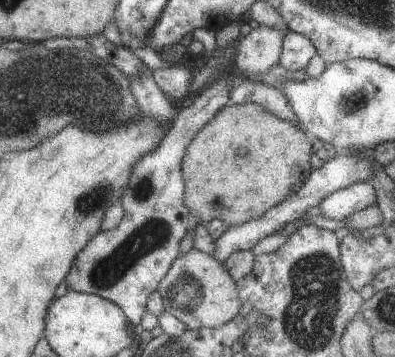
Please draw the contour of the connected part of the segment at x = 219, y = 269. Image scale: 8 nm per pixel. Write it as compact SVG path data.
M194 248L174 260L157 289L162 295L165 311L180 319L188 330L201 327L218 329L238 317L243 304L238 295L236 281L232 279L223 263L214 256Z

